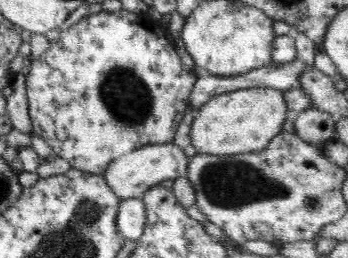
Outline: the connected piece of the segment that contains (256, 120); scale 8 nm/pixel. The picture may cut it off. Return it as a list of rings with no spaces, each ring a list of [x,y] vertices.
[[[242,88],[226,92],[207,100],[195,113],[190,131],[191,143],[198,153],[214,156],[257,153],[266,148],[276,135],[283,132],[288,112],[282,90]]]

